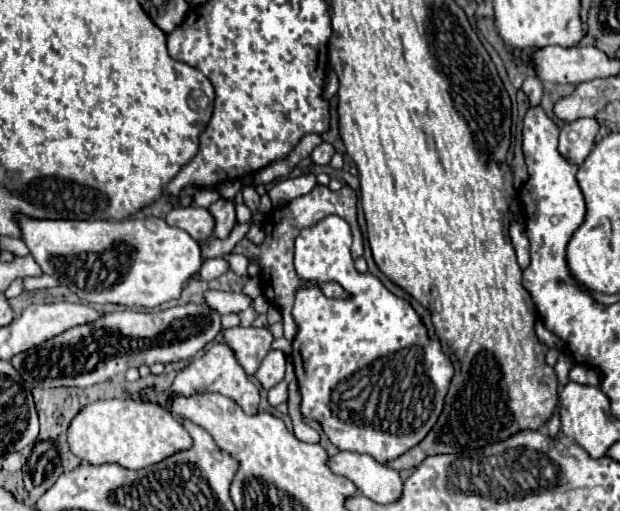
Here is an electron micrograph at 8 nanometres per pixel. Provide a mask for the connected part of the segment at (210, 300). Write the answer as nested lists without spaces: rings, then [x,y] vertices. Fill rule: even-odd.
[[[207,290],[203,294],[205,304],[219,314],[229,314],[229,312],[241,312],[247,306],[251,306],[251,298],[245,294],[235,294],[235,292],[223,292],[223,290]]]

